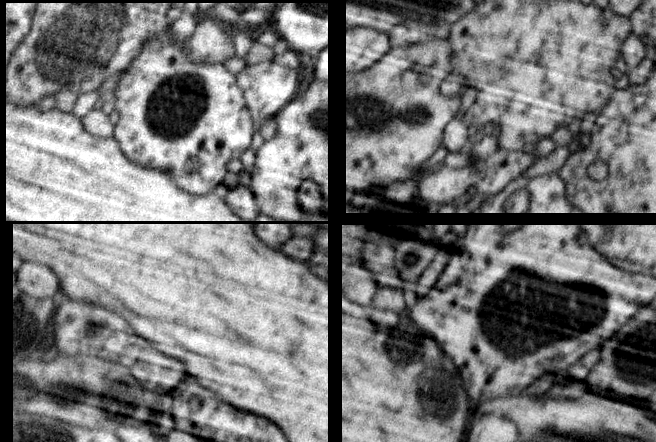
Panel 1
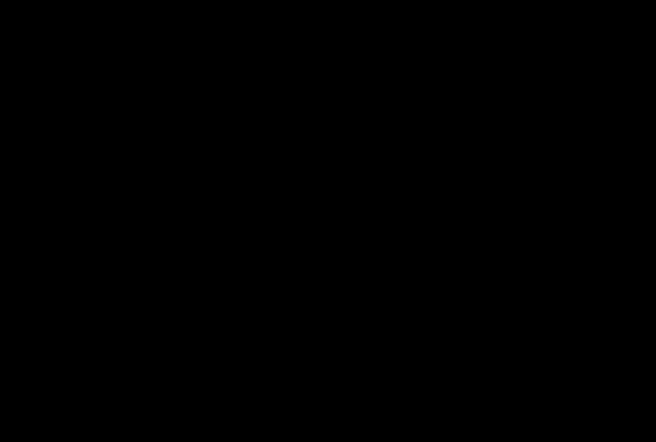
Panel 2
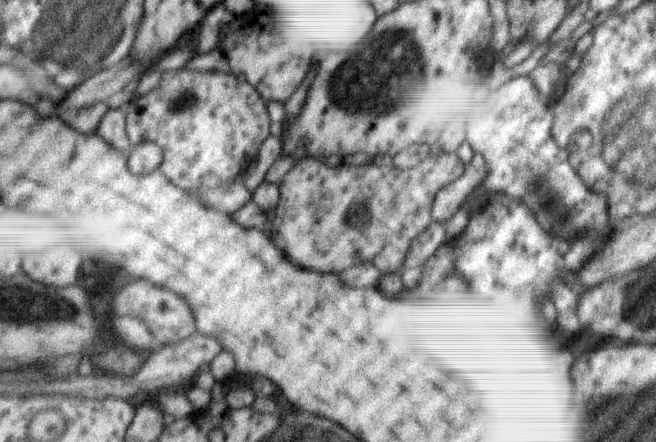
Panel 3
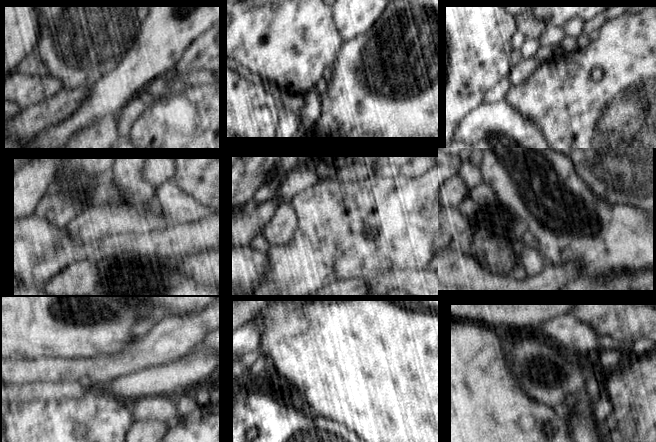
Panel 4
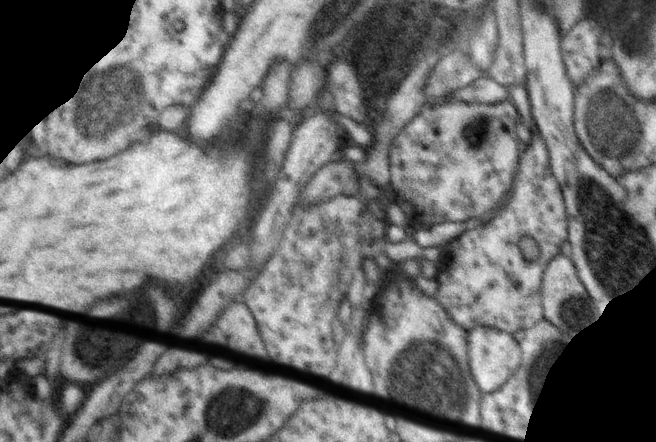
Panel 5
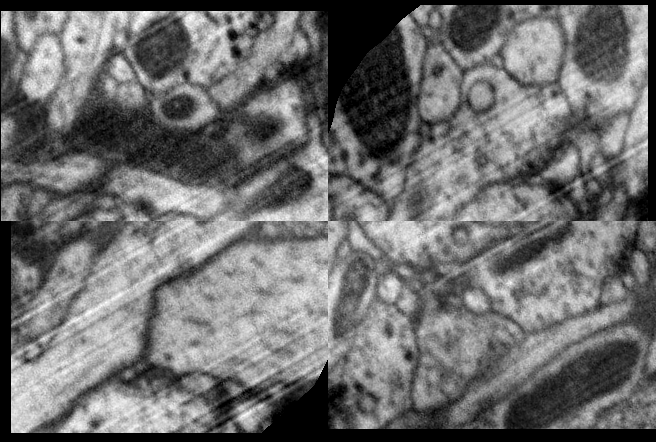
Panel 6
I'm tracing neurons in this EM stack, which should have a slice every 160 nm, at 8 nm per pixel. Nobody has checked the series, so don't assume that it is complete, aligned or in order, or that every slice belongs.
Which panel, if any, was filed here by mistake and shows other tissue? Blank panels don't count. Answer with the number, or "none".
none

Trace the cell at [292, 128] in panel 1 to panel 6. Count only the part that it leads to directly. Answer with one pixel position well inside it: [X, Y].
[614, 33]

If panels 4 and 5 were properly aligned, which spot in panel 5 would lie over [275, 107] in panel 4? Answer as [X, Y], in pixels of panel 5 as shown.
[446, 228]

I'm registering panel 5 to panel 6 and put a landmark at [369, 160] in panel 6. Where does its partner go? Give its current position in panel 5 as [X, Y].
[609, 198]

